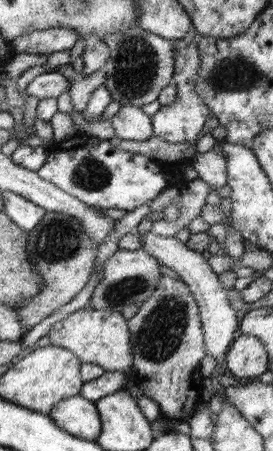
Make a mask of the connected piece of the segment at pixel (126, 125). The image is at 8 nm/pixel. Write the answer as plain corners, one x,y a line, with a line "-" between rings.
124,105
109,119
115,136
133,141
145,141
154,136
152,119
136,105

